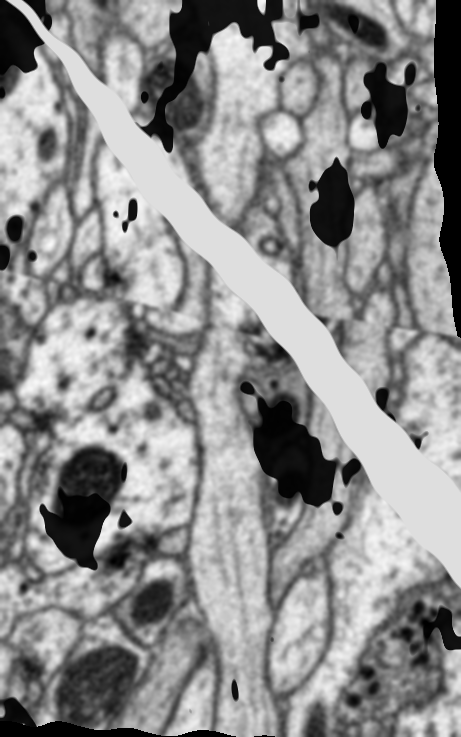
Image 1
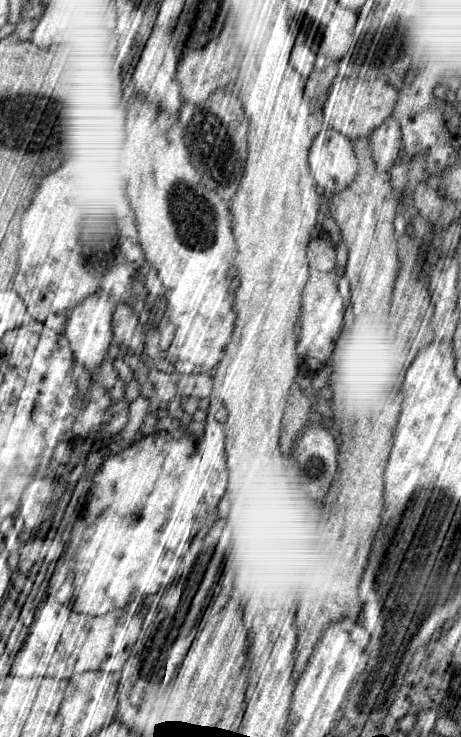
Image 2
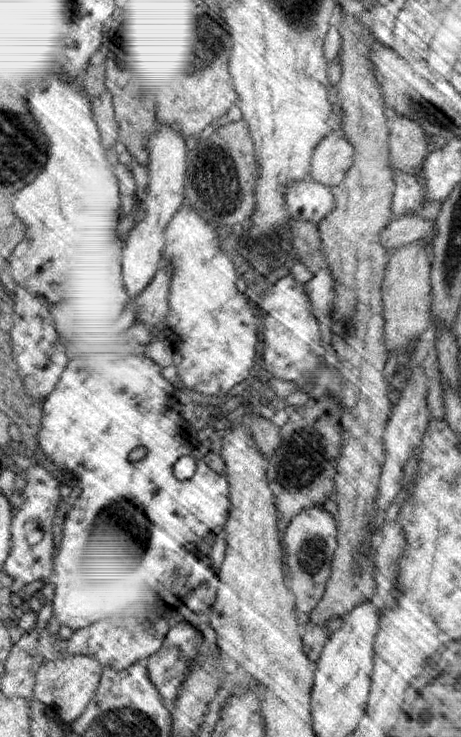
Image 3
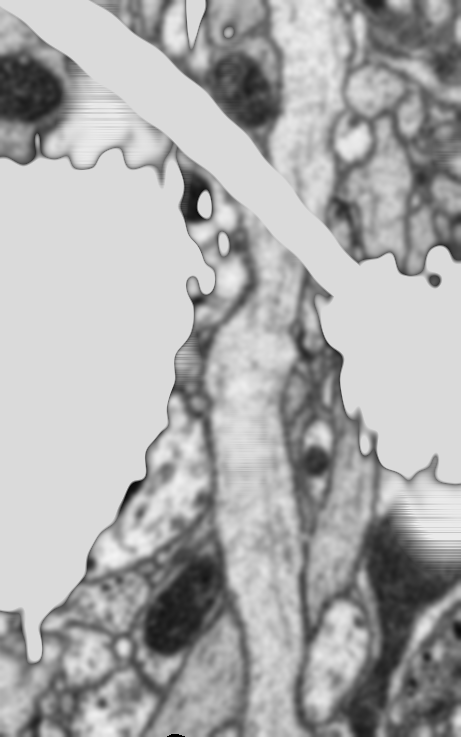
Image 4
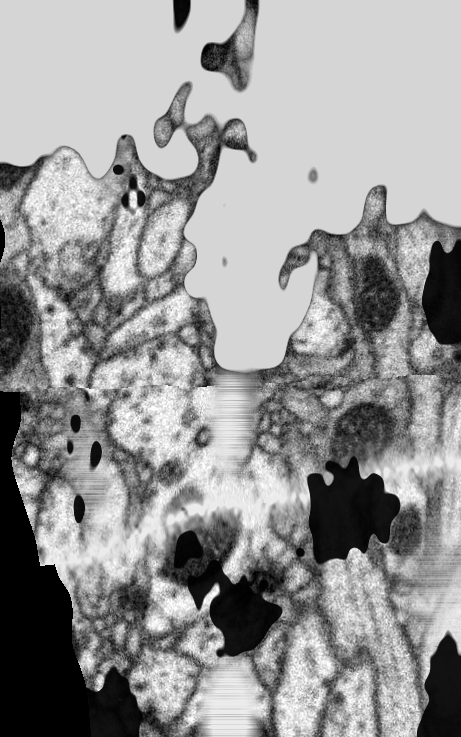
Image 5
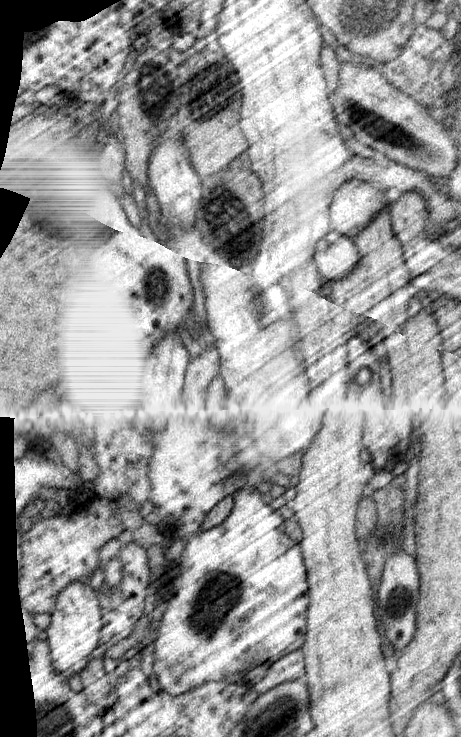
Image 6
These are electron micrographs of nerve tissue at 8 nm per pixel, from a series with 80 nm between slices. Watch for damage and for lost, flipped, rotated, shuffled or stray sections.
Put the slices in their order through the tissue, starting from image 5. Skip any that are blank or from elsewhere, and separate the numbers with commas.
5, 3, 1, 6, 4, 2

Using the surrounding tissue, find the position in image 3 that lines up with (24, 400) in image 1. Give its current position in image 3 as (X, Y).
(55, 452)

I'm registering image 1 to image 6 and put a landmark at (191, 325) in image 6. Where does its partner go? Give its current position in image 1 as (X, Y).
(76, 196)

